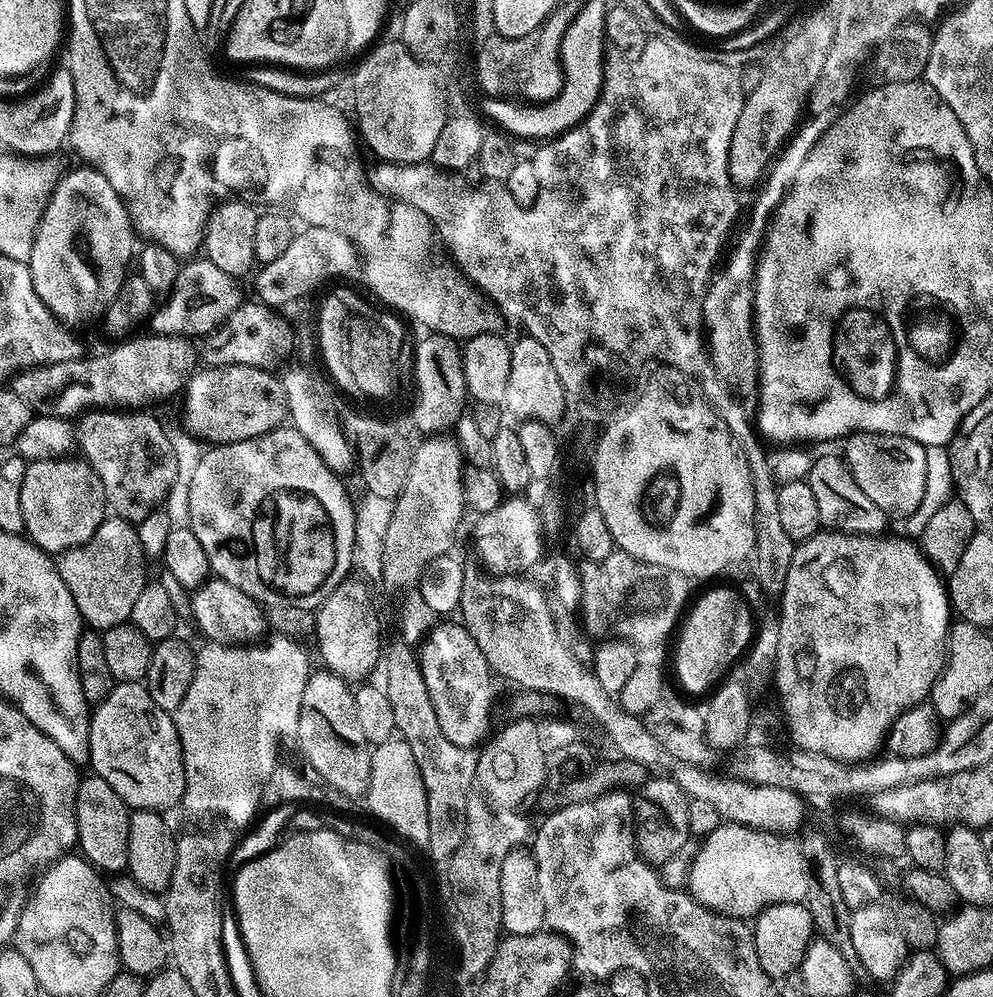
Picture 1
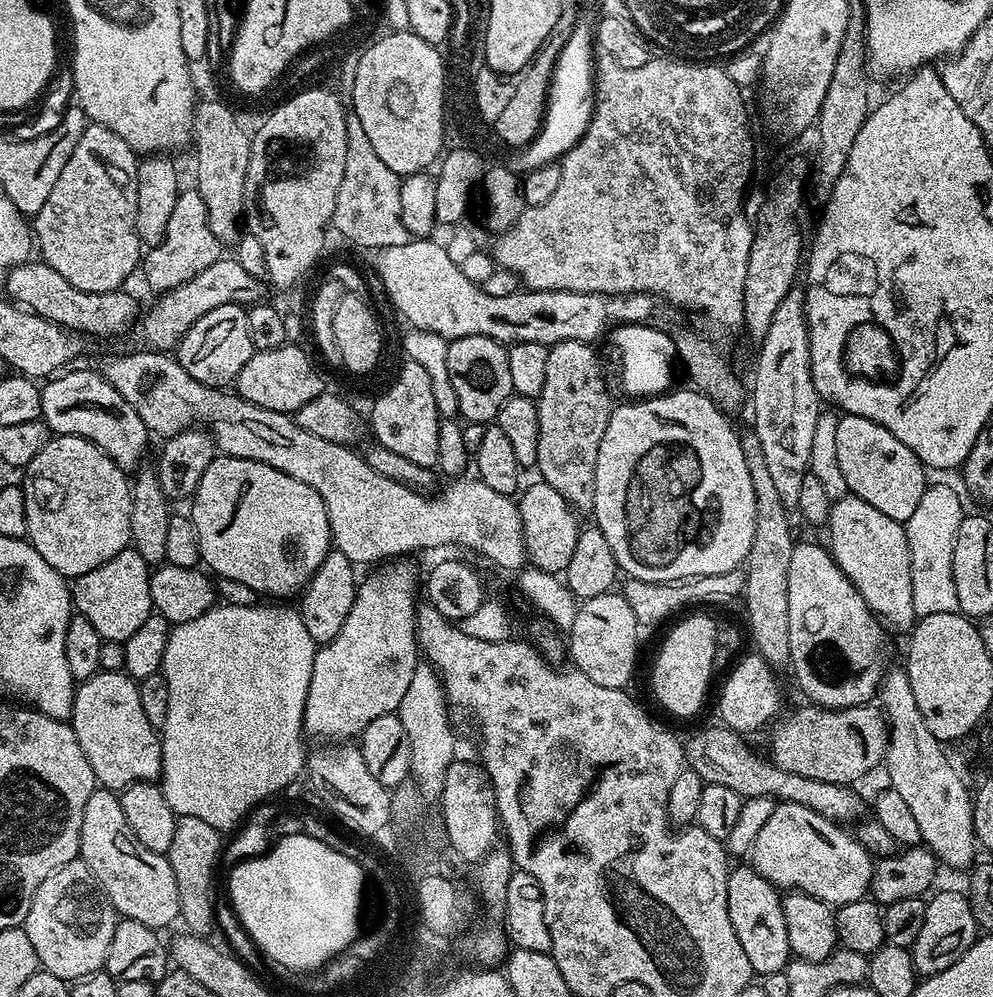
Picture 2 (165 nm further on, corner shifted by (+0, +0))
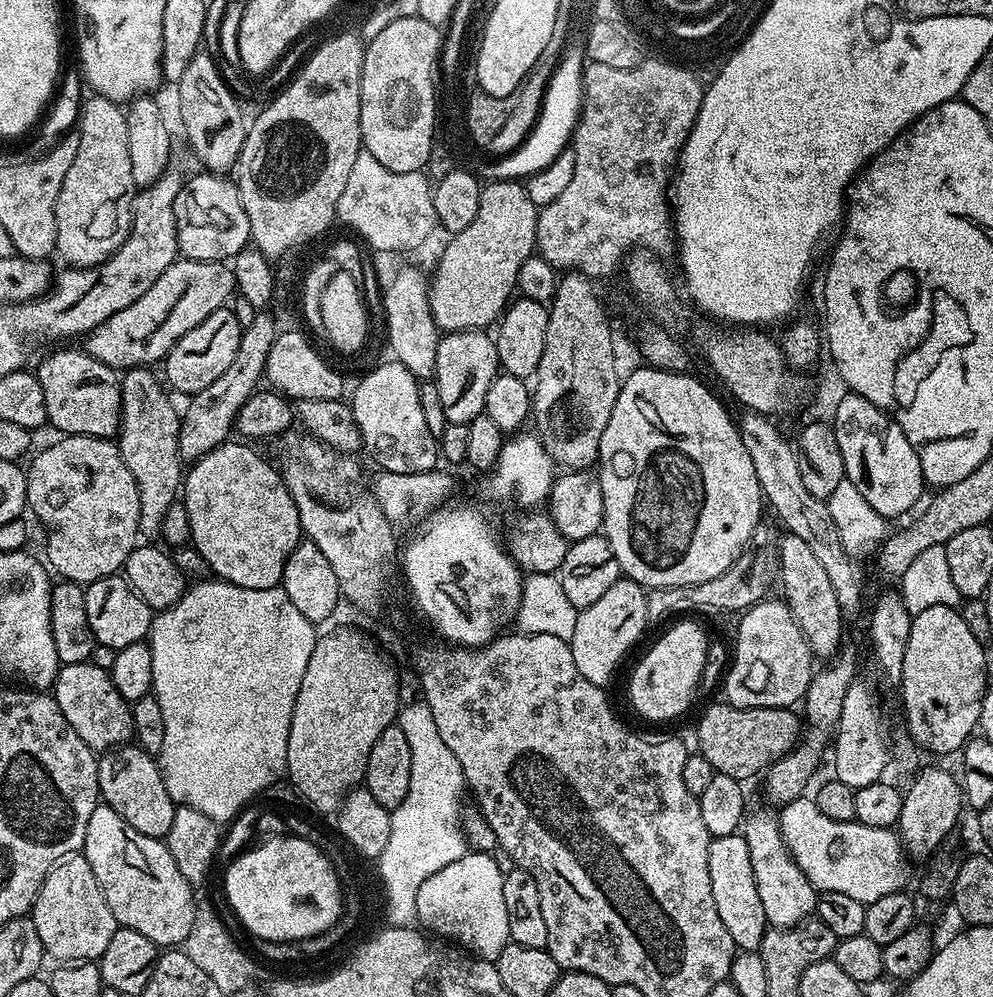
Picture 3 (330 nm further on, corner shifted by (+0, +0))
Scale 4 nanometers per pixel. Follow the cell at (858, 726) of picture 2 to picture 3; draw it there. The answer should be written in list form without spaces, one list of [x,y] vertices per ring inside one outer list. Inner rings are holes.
[[[727,702],[712,704],[701,714],[700,721],[696,724],[699,755],[704,756],[717,773],[721,772],[735,780],[748,782],[755,772],[763,773],[769,765],[783,758],[801,739],[802,720],[794,713],[792,708],[736,708]]]

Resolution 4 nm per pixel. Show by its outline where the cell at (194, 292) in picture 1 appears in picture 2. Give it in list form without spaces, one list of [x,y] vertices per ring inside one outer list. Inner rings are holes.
[[[43,262],[19,264],[16,268],[11,269],[7,276],[9,292],[7,292],[7,295],[19,307],[32,312],[35,316],[41,316],[50,322],[60,324],[70,332],[77,334],[85,334],[84,332],[86,332],[90,336],[120,336],[132,323],[132,327],[137,323],[136,300],[130,293],[124,292],[125,290],[117,290],[115,292],[78,290],[78,286],[70,286],[70,282],[66,282],[66,278],[62,278],[62,274],[58,274],[58,270],[54,270],[49,264]]]

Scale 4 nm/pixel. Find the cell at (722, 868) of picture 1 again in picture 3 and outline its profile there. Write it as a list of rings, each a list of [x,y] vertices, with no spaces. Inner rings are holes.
[[[799,798],[779,809],[782,838],[790,854],[802,866],[802,874],[820,892],[850,894],[866,906],[885,894],[905,887],[908,872],[904,869],[906,853],[899,835],[890,828],[871,828],[855,822],[834,822],[818,810],[815,799]]]

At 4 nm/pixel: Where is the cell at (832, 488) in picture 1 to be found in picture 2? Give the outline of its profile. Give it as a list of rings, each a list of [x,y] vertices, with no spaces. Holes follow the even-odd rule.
[[[849,494],[832,501],[826,531],[826,544],[836,565],[862,594],[868,608],[887,627],[889,624],[894,631],[907,633],[918,617],[911,589],[911,556],[905,525],[894,518],[886,518],[886,514],[874,510],[870,502]]]

